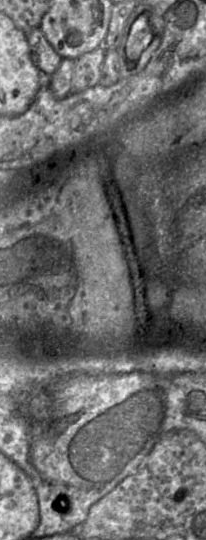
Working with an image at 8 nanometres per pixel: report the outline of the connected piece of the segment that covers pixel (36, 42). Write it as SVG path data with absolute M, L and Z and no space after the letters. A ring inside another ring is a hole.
M40 28L26 34L32 59L44 77L51 77L59 68L63 58L54 50Z

